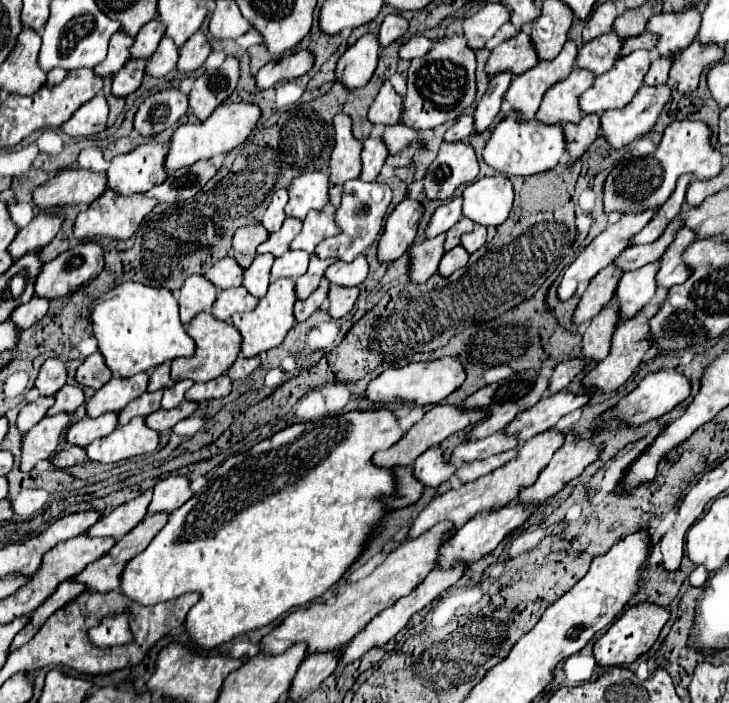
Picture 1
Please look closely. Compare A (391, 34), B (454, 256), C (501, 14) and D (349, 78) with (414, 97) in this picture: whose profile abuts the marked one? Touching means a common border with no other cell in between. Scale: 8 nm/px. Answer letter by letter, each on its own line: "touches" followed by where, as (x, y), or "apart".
A: apart
B: apart
C: touches (467, 44)
D: apart

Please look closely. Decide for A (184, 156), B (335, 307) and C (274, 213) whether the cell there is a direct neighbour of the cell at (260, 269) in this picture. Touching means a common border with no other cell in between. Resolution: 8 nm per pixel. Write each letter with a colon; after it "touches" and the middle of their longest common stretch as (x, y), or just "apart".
A: apart
B: apart
C: apart

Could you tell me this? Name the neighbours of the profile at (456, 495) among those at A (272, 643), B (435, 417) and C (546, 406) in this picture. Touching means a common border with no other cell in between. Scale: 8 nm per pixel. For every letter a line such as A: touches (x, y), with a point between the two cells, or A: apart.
A: touches (433, 526)
B: apart
C: touches (536, 434)

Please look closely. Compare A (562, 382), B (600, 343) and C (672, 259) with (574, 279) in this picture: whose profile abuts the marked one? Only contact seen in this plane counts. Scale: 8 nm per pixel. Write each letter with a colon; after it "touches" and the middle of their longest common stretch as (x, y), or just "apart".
A: apart
B: apart
C: apart

